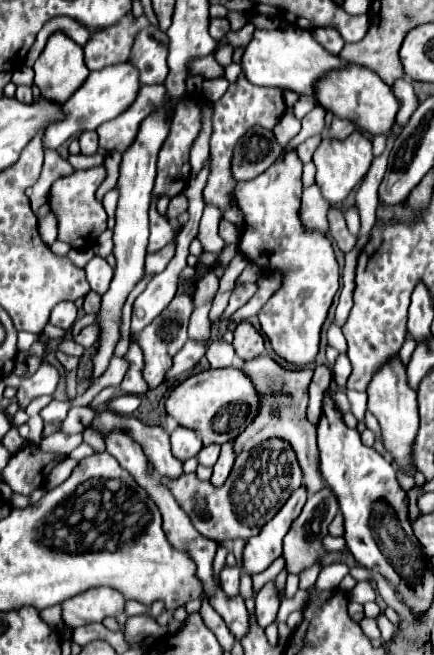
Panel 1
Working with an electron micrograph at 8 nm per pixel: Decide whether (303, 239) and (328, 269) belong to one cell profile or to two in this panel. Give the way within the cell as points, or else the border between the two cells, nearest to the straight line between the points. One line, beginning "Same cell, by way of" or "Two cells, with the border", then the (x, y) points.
Same cell, by way of (315, 254)

